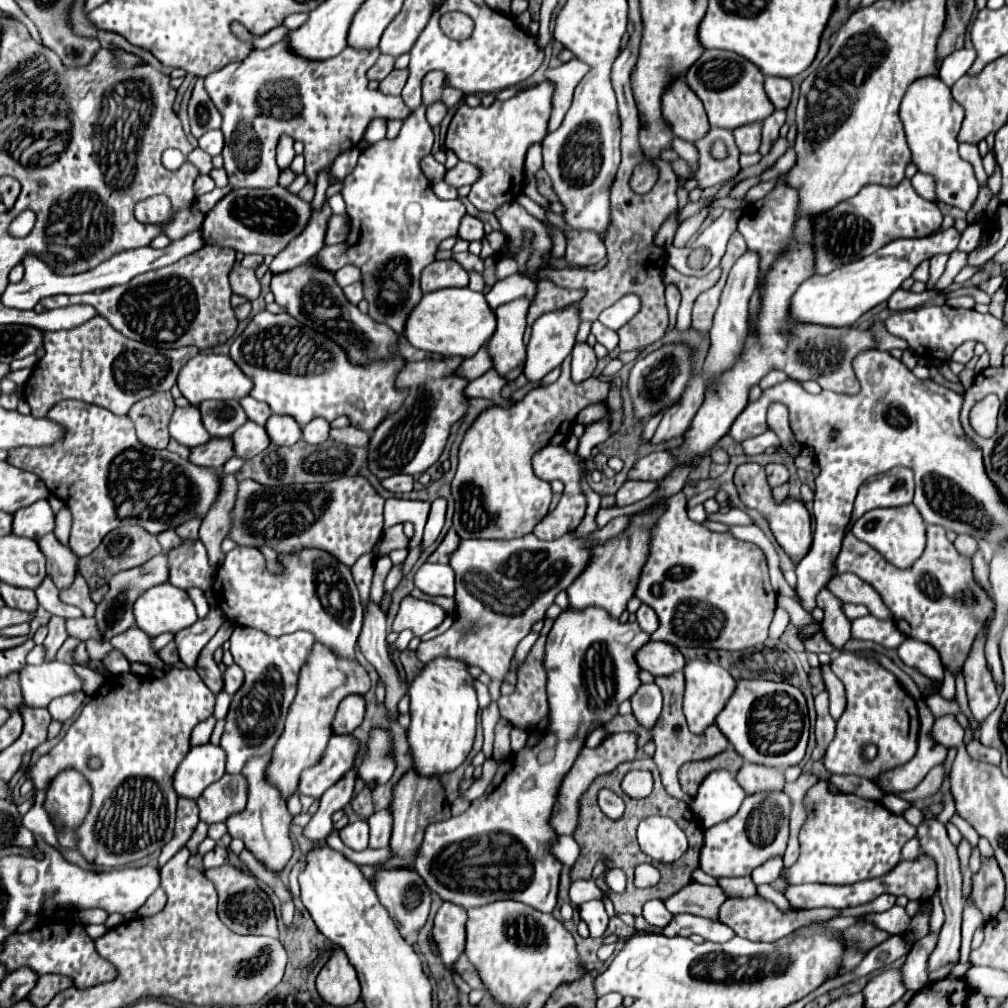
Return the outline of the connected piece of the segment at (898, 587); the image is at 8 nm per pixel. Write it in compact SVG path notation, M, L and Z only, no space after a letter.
M942 526L928 528L928 544L924 554L908 568L900 570L884 560L872 546L846 534L842 550L836 560L838 574L854 572L868 582L890 608L896 628L906 636L934 646L942 664L956 676L970 654L978 634L992 622L996 604L992 596L974 580L972 562L968 556L956 552L954 544L946 538Z

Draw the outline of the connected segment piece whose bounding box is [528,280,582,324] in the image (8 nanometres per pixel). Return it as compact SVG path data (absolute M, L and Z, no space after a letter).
M538 280L538 298L534 298L534 302L530 304L528 324L534 324L534 320L538 320L546 312L580 302L580 298L582 290L562 290L560 286L554 286L554 282L550 280Z

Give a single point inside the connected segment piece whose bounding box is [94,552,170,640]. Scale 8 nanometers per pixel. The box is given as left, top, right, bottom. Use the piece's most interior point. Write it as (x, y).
(113, 615)

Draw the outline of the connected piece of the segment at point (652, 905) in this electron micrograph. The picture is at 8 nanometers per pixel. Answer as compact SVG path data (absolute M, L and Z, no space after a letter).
M648 900L644 904L642 916L646 918L646 922L650 926L656 926L656 928L664 928L672 920L672 914L666 910L666 906L664 906L662 900Z

